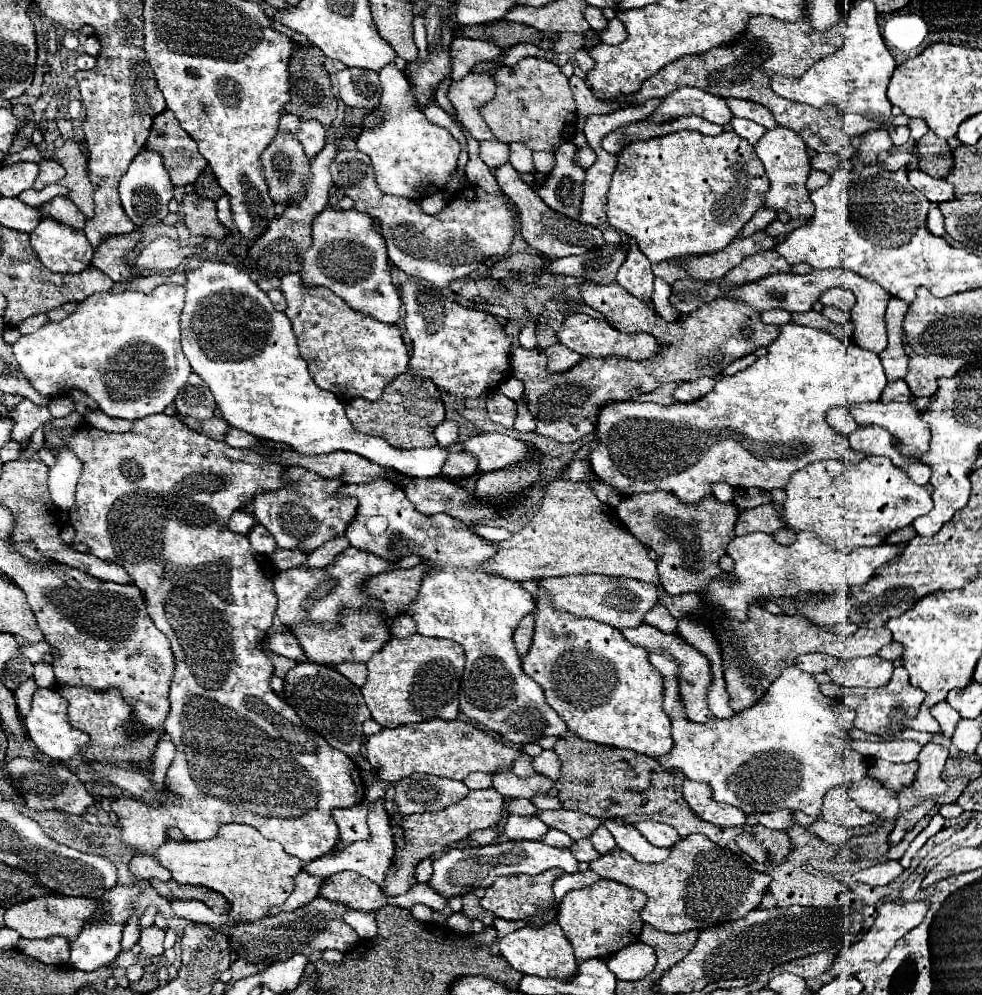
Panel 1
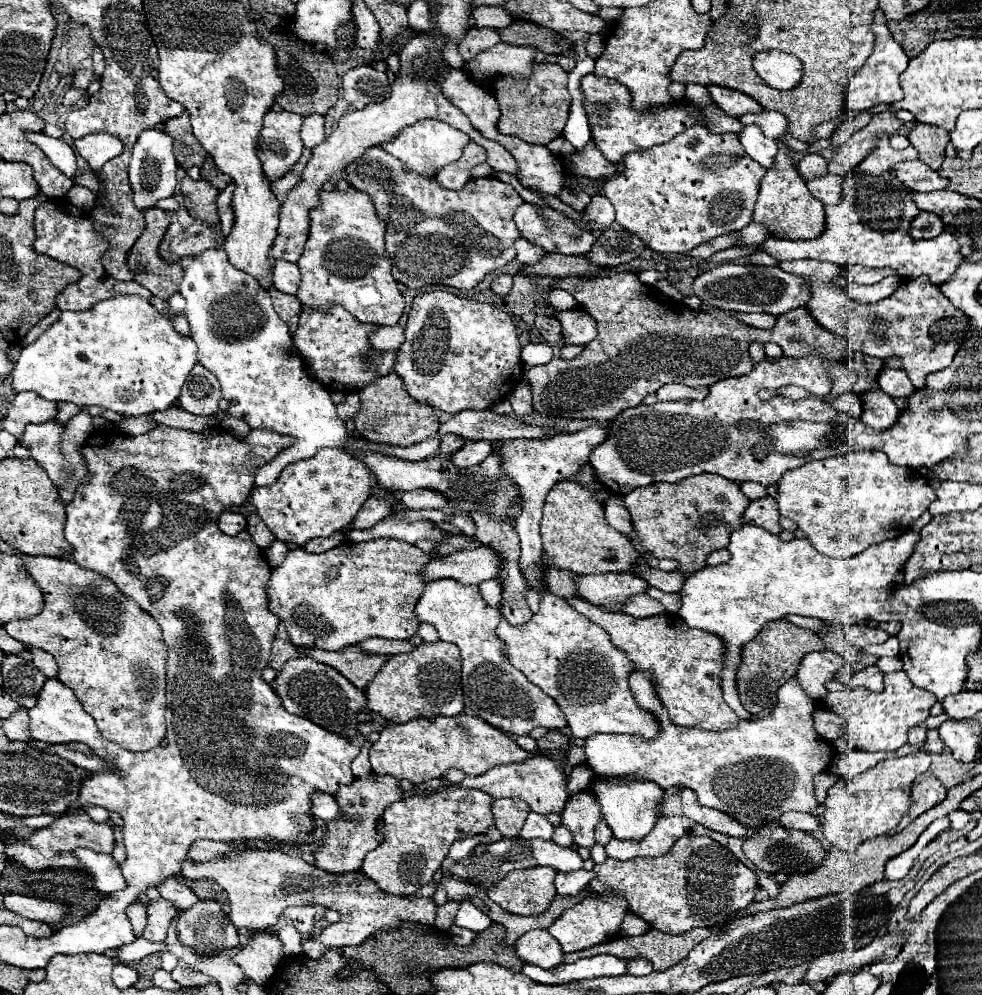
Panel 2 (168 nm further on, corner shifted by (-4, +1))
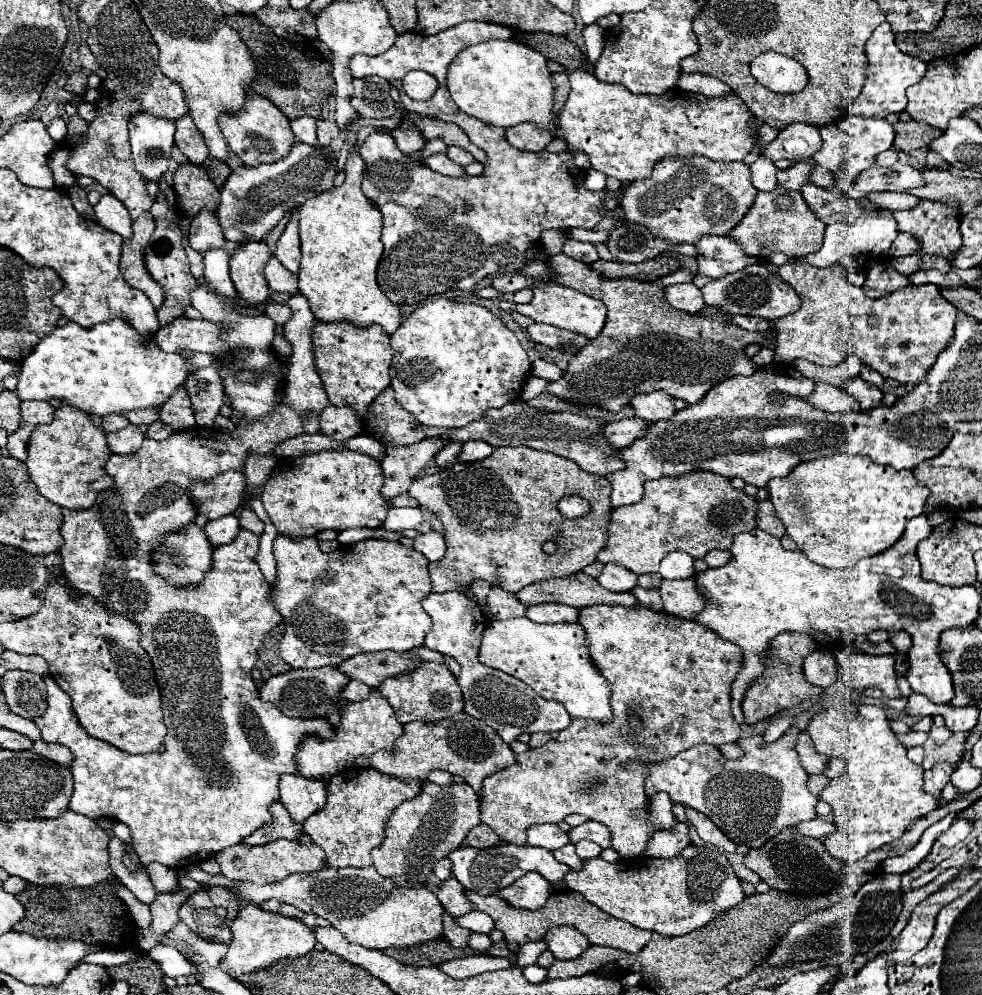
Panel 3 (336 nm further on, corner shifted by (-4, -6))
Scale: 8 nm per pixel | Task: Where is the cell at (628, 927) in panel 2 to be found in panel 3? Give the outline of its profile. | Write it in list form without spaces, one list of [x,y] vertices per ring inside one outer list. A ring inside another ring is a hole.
[[[466,891],[468,901],[474,905],[474,909],[488,913],[494,919],[496,929],[500,929],[506,937],[508,943],[516,943],[516,945],[526,945],[530,941],[542,941],[542,937],[546,935],[546,931],[550,927],[560,927],[560,925],[574,925],[576,929],[580,929],[584,935],[588,935],[588,941],[592,945],[606,945],[606,947],[616,947],[616,949],[624,949],[628,953],[638,953],[648,941],[650,941],[650,931],[638,929],[626,921],[620,921],[612,915],[606,915],[602,909],[598,909],[596,905],[592,905],[590,901],[584,899],[584,895],[576,893],[576,891],[554,891],[552,899],[548,899],[548,903],[542,909],[536,911],[520,911],[520,909],[512,909],[508,907],[508,903],[504,903],[504,899],[500,899],[498,895],[488,895],[482,897],[474,891]]]

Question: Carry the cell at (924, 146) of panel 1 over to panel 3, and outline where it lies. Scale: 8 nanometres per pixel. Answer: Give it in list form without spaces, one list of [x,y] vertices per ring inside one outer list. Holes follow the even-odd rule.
[[[898,121],[894,123],[894,131],[896,131],[894,147],[912,155],[920,163],[926,161],[926,155],[930,153],[930,143],[942,135],[940,129],[916,121],[908,121],[908,123]]]

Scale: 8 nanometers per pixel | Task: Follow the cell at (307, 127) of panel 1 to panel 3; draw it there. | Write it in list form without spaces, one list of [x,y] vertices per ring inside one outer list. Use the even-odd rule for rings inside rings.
[[[314,117],[294,119],[294,121],[292,121],[292,131],[294,131],[294,135],[296,135],[296,139],[298,139],[300,143],[318,145],[318,137],[316,137],[316,119],[314,119]]]

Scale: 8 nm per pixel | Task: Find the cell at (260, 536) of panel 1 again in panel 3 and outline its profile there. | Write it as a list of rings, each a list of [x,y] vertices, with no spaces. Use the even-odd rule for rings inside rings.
[[[244,509],[240,513],[240,527],[254,533],[256,537],[260,537],[264,533],[264,523],[258,519],[258,515],[252,509]]]

